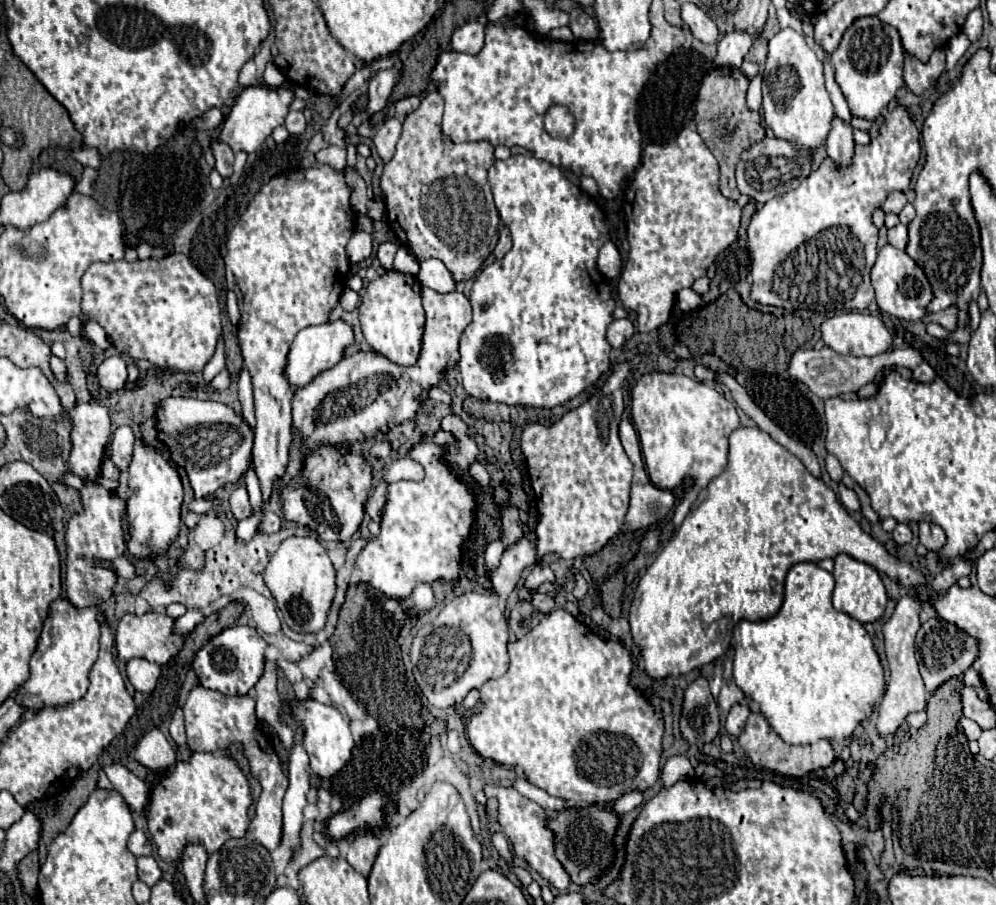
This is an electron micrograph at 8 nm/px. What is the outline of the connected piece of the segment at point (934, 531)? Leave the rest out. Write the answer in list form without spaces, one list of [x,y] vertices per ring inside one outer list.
[[[921,522],[919,524],[919,540],[927,550],[941,552],[943,544],[945,544],[945,532],[931,522]]]

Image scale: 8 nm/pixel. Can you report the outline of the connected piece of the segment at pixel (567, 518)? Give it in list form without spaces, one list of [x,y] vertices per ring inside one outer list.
[[[631,360],[615,364],[607,382],[579,408],[551,426],[529,424],[521,434],[521,450],[527,458],[529,480],[541,514],[533,530],[537,562],[549,552],[566,560],[595,554],[620,532],[629,506],[633,472],[617,436],[623,414],[623,382],[629,370]]]

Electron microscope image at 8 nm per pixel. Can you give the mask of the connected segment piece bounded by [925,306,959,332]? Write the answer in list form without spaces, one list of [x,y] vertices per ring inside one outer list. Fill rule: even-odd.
[[[949,306],[947,310],[941,310],[941,312],[937,312],[937,314],[927,316],[925,322],[937,322],[937,324],[941,324],[945,330],[955,332],[955,330],[957,330],[957,316],[959,316],[957,306]]]

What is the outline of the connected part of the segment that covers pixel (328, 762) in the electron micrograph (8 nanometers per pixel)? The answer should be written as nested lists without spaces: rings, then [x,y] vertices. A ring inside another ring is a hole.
[[[295,700],[291,704],[293,714],[299,714],[305,736],[303,736],[303,746],[311,758],[311,770],[321,776],[321,778],[331,778],[337,772],[341,772],[345,768],[345,764],[351,758],[351,750],[355,746],[351,730],[349,730],[349,720],[345,720],[339,710],[335,710],[333,706],[323,706],[317,700]]]

